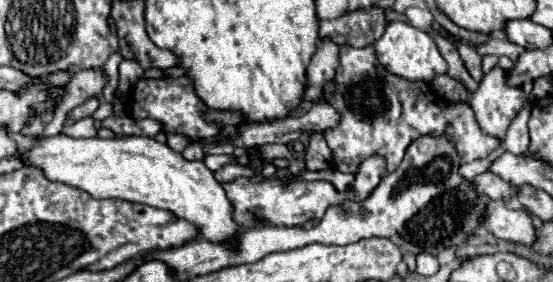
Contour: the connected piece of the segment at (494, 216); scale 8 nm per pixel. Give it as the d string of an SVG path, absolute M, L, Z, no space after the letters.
M489 200L481 220L483 228L493 232L501 240L521 242L531 246L535 242L535 224L525 210L511 210L503 202Z

